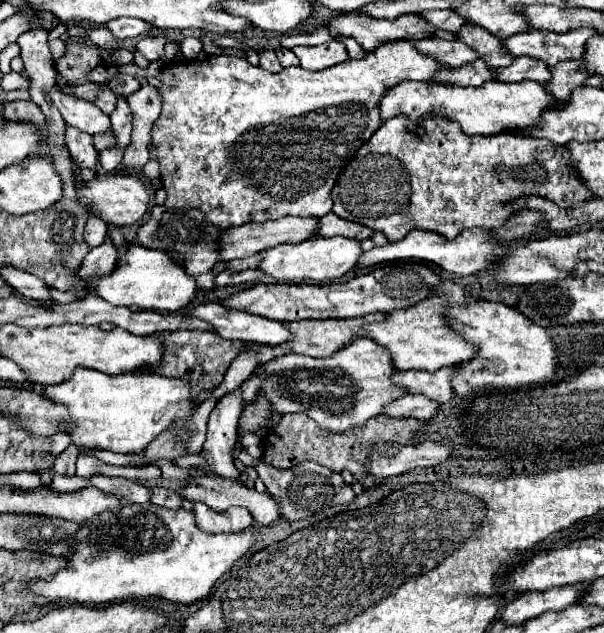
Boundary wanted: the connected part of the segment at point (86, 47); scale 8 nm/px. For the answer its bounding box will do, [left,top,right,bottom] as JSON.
[55,37,103,85]

